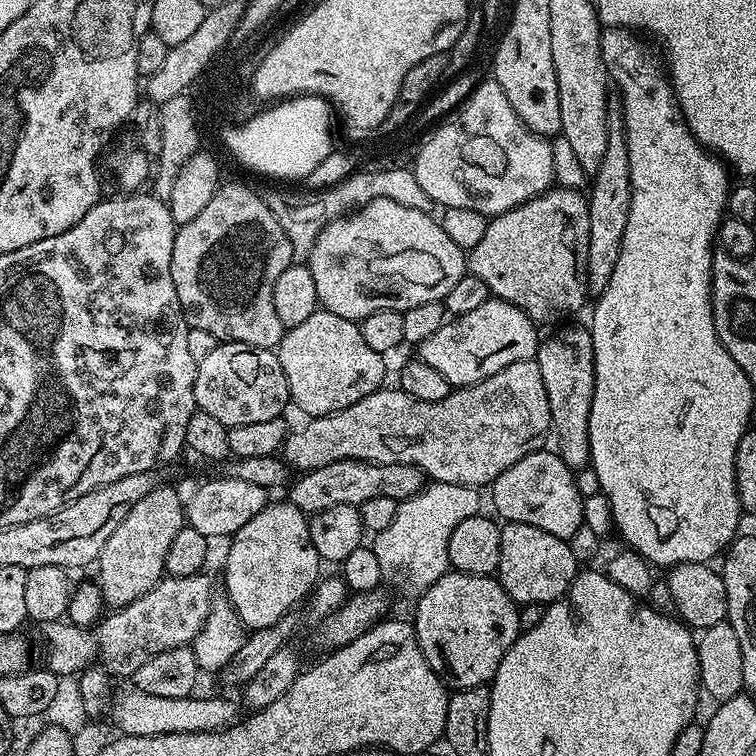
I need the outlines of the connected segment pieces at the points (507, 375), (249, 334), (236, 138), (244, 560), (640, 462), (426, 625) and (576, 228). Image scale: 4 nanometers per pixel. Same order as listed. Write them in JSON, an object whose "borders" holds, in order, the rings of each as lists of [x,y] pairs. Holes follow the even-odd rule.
{"borders":[[[[535,359],[514,362],[477,384],[453,387],[452,393],[438,402],[422,402],[395,387],[388,387],[381,387],[340,412],[311,417],[305,428],[297,432],[295,429],[282,449],[282,459],[288,463],[289,469],[305,473],[339,460],[368,460],[371,464],[414,466],[437,484],[450,482],[479,489],[480,484],[491,485],[502,470],[510,470],[518,458],[541,451],[545,447],[544,435],[547,432],[549,435],[552,428],[549,399]]],[[[221,183],[214,198],[210,198],[207,206],[198,213],[198,218],[193,218],[176,229],[174,254],[172,255],[172,277],[174,278],[174,290],[178,290],[178,302],[180,309],[184,312],[184,320],[189,328],[207,330],[209,334],[214,334],[217,342],[242,342],[259,348],[275,349],[279,345],[280,339],[284,337],[286,329],[284,323],[278,318],[278,310],[274,310],[274,282],[278,282],[278,274],[282,274],[282,270],[286,270],[292,263],[294,263],[294,257],[290,238],[286,238],[286,230],[282,230],[278,218],[274,218],[274,214],[270,210],[270,206],[266,206],[263,195],[259,191],[251,192],[244,184]]],[[[297,94],[291,98],[284,98],[279,101],[275,112],[268,112],[267,116],[260,116],[259,119],[252,121],[248,128],[243,132],[231,130],[227,134],[227,142],[236,150],[236,158],[242,162],[255,162],[254,168],[264,176],[277,176],[277,181],[292,182],[305,178],[328,154],[333,152],[332,144],[332,116],[334,108],[322,96],[309,96],[307,94]]],[[[287,499],[269,502],[258,511],[254,518],[250,518],[241,529],[231,535],[228,548],[228,557],[224,560],[224,586],[228,590],[226,599],[238,614],[241,624],[245,629],[255,630],[274,626],[278,618],[287,612],[293,611],[300,599],[307,597],[316,586],[316,581],[321,579],[322,561],[318,550],[314,550],[314,542],[310,542],[308,529],[309,517],[298,506],[294,506]]],[[[648,124],[648,128],[632,128],[632,144],[628,148],[632,163],[632,205],[626,222],[626,234],[622,234],[622,254],[618,254],[618,262],[614,265],[614,274],[610,274],[606,290],[602,290],[595,297],[596,309],[592,312],[590,331],[593,338],[596,385],[593,405],[590,406],[588,432],[590,467],[598,476],[601,493],[608,499],[615,535],[620,535],[625,540],[624,544],[650,565],[661,564],[661,569],[667,570],[678,564],[703,564],[708,558],[704,556],[719,557],[722,550],[727,549],[738,535],[736,527],[740,524],[742,509],[736,494],[734,458],[742,434],[750,428],[748,419],[752,416],[754,386],[746,378],[742,366],[738,366],[738,362],[734,362],[734,358],[730,358],[728,351],[720,344],[712,317],[712,258],[714,241],[728,206],[729,169],[723,159],[713,159],[706,151],[705,145],[698,143],[688,128],[672,128],[672,144],[668,144],[668,148],[660,148],[660,144],[656,144],[656,132],[664,132],[664,136],[668,136],[668,128],[660,128],[660,124]],[[648,128],[652,128],[652,136],[644,136]]],[[[450,570],[434,586],[421,592],[416,604],[414,627],[426,662],[444,681],[449,689],[485,687],[496,676],[502,658],[520,635],[520,608],[516,601],[506,594],[499,579],[492,576],[475,576]]],[[[553,186],[533,200],[506,210],[501,216],[491,217],[486,235],[467,253],[466,268],[469,273],[486,282],[489,293],[497,300],[518,306],[538,326],[559,325],[567,321],[590,296],[586,254],[590,254],[590,214],[588,197],[575,187]]]]}

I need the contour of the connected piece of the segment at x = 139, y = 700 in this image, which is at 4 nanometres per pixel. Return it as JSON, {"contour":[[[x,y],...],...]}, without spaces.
{"contour":[[[127,690],[115,697],[114,717],[119,731],[126,736],[153,736],[154,734],[182,734],[183,732],[218,732],[221,728],[231,728],[237,723],[236,704],[212,696],[209,700],[199,700],[193,694],[182,698],[158,698],[154,694],[142,694]]]}

